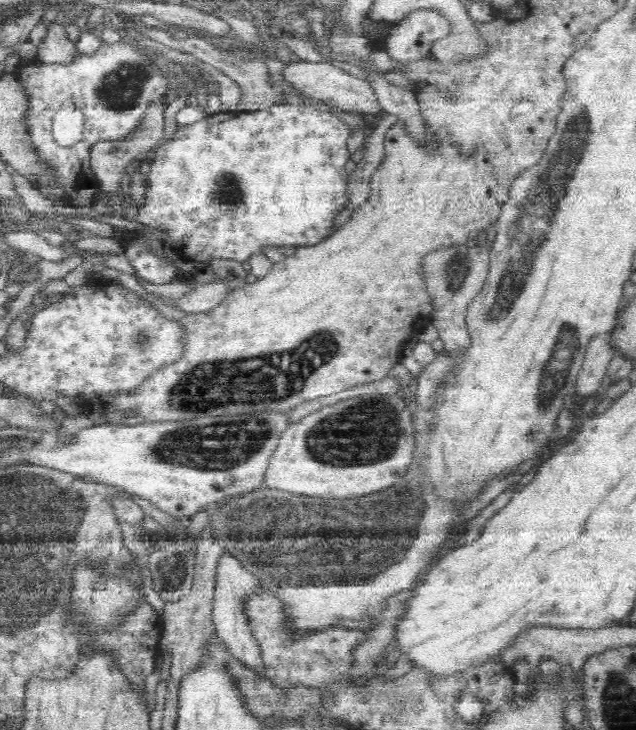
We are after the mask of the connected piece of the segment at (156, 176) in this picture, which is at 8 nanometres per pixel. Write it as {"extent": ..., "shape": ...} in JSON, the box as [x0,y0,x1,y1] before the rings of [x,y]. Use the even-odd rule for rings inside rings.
{"extent":[90,105,351,282],"shape":[[[282,105],[282,106],[272,106],[272,108],[265,108],[265,109],[264,109],[264,110],[258,110],[258,111],[254,111],[254,112],[250,112],[250,111],[242,111],[242,112],[240,112],[240,111],[226,111],[226,112],[225,112],[225,113],[221,113],[221,112],[220,112],[220,113],[214,113],[214,114],[213,114],[213,115],[209,115],[209,116],[206,116],[206,117],[204,117],[204,118],[203,118],[203,119],[202,119],[202,120],[199,120],[199,121],[196,121],[196,122],[193,122],[193,123],[190,123],[190,124],[187,124],[187,125],[180,125],[180,124],[177,124],[177,126],[176,126],[176,130],[174,130],[174,132],[172,132],[172,136],[170,136],[170,138],[167,138],[167,137],[165,137],[165,136],[164,136],[164,138],[163,138],[163,139],[162,139],[162,140],[161,140],[161,141],[160,141],[160,142],[159,142],[159,145],[158,145],[158,146],[157,146],[157,147],[156,147],[156,148],[155,148],[155,149],[154,149],[154,150],[153,150],[153,155],[154,155],[154,157],[153,157],[153,162],[152,162],[152,164],[150,164],[150,168],[148,168],[148,172],[146,172],[146,176],[144,176],[144,183],[143,183],[143,184],[144,184],[144,186],[145,186],[145,188],[144,188],[144,192],[142,192],[142,200],[140,200],[140,202],[138,202],[138,200],[133,200],[133,199],[130,199],[130,200],[126,200],[126,198],[130,198],[130,194],[126,194],[126,190],[124,190],[124,192],[122,192],[122,189],[121,189],[121,188],[119,188],[119,186],[118,186],[118,187],[117,187],[117,188],[116,188],[116,189],[114,189],[114,190],[104,190],[104,189],[102,189],[102,188],[100,188],[100,186],[98,186],[98,187],[97,187],[97,189],[96,189],[96,190],[95,190],[95,191],[94,191],[94,192],[93,192],[93,195],[92,195],[92,196],[91,196],[91,204],[90,204],[90,205],[91,205],[91,206],[102,206],[102,208],[104,208],[104,206],[106,206],[106,212],[110,212],[110,214],[111,214],[111,216],[118,216],[118,218],[124,218],[124,220],[128,220],[128,222],[134,222],[134,224],[140,224],[140,226],[148,226],[148,228],[144,228],[144,230],[127,230],[127,229],[126,229],[126,230],[124,230],[124,233],[123,233],[123,234],[122,234],[122,235],[120,235],[120,236],[119,236],[119,237],[114,237],[114,238],[119,238],[119,240],[120,240],[120,242],[123,242],[123,244],[125,244],[125,245],[126,245],[126,246],[135,246],[135,245],[139,245],[139,246],[140,246],[140,249],[141,249],[141,250],[143,250],[143,252],[144,252],[144,253],[147,253],[147,254],[149,254],[149,255],[150,255],[150,256],[153,256],[153,257],[156,257],[156,258],[157,258],[157,259],[158,259],[158,260],[161,260],[161,261],[162,261],[162,262],[163,262],[163,263],[164,263],[164,264],[165,264],[165,265],[166,265],[166,268],[167,268],[167,271],[169,271],[169,272],[172,272],[172,273],[173,273],[173,280],[174,280],[174,279],[178,279],[178,280],[180,280],[180,281],[185,281],[185,282],[186,282],[186,281],[187,281],[187,280],[190,280],[190,279],[193,279],[193,278],[194,278],[194,277],[195,277],[195,276],[196,276],[196,275],[197,275],[197,274],[200,274],[200,272],[204,272],[204,270],[206,270],[206,268],[208,268],[208,266],[210,266],[210,264],[212,264],[212,262],[214,262],[214,260],[234,260],[234,262],[240,262],[240,263],[243,263],[243,264],[245,264],[245,265],[247,265],[247,264],[248,264],[248,260],[250,260],[250,258],[254,258],[254,256],[258,256],[258,254],[264,254],[264,252],[266,252],[266,250],[268,250],[268,248],[278,248],[278,247],[280,247],[280,248],[283,248],[283,247],[285,247],[285,246],[295,246],[295,247],[302,247],[302,246],[312,246],[312,245],[313,245],[313,244],[316,244],[316,243],[317,243],[317,242],[320,242],[320,241],[321,241],[321,240],[322,240],[322,239],[323,239],[323,238],[326,238],[326,237],[327,237],[327,236],[330,236],[330,235],[331,235],[331,234],[332,234],[332,232],[334,232],[334,228],[336,228],[336,220],[338,220],[338,216],[340,216],[340,212],[342,212],[342,210],[344,210],[344,206],[346,206],[346,204],[348,204],[348,182],[349,182],[349,176],[350,176],[350,174],[348,174],[348,172],[346,172],[346,170],[345,170],[345,169],[344,169],[344,164],[346,164],[346,162],[347,162],[347,161],[348,161],[348,160],[349,160],[349,156],[350,156],[350,153],[349,153],[349,151],[348,151],[348,148],[347,148],[347,142],[346,142],[346,140],[348,140],[348,136],[349,136],[349,134],[350,134],[350,133],[351,133],[351,131],[350,131],[350,129],[349,129],[349,127],[348,127],[348,125],[346,125],[346,123],[345,123],[345,122],[344,122],[344,121],[343,121],[343,120],[341,120],[341,119],[340,119],[340,118],[338,118],[338,117],[336,117],[336,116],[335,116],[335,115],[334,115],[334,114],[333,114],[333,113],[330,113],[330,112],[328,112],[328,111],[326,111],[326,110],[325,110],[325,111],[319,111],[319,110],[318,110],[318,111],[316,111],[316,110],[313,110],[313,109],[301,109],[301,108],[300,108],[300,107],[297,107],[297,106],[292,106],[292,107],[288,107],[288,106],[287,106],[287,105]]]}

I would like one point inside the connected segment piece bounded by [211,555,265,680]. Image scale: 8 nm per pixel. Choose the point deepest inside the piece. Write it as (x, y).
(231, 581)

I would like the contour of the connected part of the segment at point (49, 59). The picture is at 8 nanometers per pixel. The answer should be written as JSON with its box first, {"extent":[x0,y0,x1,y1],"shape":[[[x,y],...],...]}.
{"extent":[37,20,78,66],"shape":[[[60,20],[50,27],[50,33],[42,47],[38,48],[37,58],[46,64],[60,64],[68,66],[74,64],[78,58],[78,48],[67,36]]]}

